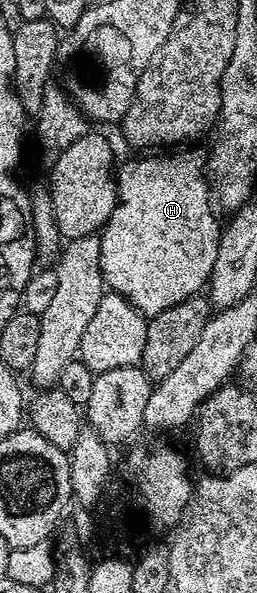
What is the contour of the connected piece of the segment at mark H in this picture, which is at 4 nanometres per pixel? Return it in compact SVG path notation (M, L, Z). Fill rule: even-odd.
M171 150L168 156L159 156L163 154L143 154L140 160L131 160L127 165L120 167L117 172L117 183L119 193L113 206L113 214L107 219L98 233L101 242L101 274L103 275L104 285L110 291L123 296L137 311L142 312L144 316L150 318L161 314L161 310L169 310L169 306L177 306L177 302L185 302L185 298L198 296L204 291L208 283L213 264L216 261L218 244L221 233L221 222L215 217L216 209L213 207L213 189L209 183L208 173L205 171L205 160L199 156L194 156L187 150Z

